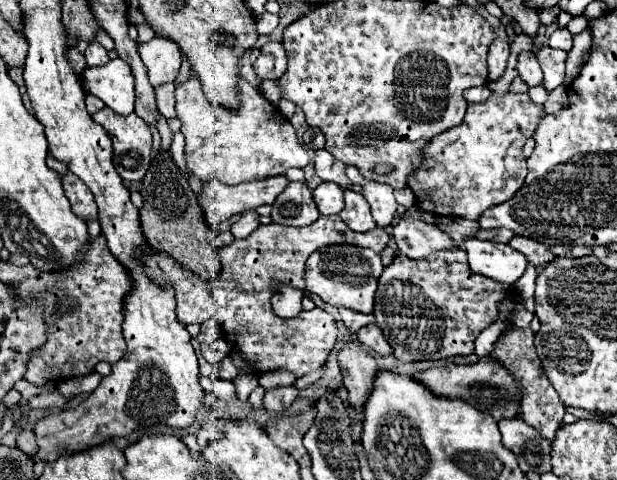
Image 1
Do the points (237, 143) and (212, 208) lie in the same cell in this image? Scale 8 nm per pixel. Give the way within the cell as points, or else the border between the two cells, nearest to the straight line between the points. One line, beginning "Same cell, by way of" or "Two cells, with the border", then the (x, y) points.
Two cells, with the border (203, 183), (219, 181), (229, 186), (236, 186), (243, 182), (266, 180), (270, 177), (283, 175)

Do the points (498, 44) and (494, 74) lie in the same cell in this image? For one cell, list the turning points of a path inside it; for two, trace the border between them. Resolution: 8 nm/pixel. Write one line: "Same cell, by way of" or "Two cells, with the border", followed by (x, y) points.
Same cell, by way of (493, 68)

